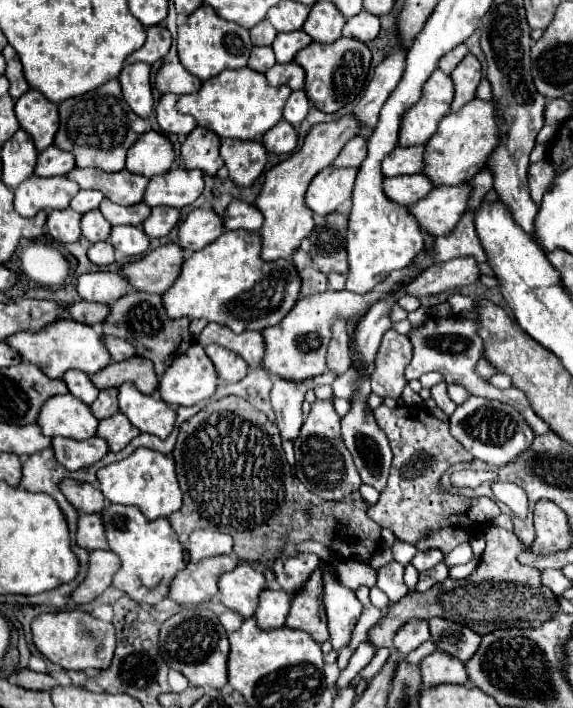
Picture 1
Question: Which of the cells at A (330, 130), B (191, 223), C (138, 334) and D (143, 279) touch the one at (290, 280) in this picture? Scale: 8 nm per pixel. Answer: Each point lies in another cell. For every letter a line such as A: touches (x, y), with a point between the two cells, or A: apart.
A: touches (271, 259)
B: touches (207, 244)
C: touches (168, 312)
D: touches (178, 276)

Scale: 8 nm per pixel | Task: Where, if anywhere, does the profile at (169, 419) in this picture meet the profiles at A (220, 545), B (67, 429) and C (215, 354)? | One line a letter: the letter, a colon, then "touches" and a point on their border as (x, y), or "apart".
A: apart
B: apart
C: apart

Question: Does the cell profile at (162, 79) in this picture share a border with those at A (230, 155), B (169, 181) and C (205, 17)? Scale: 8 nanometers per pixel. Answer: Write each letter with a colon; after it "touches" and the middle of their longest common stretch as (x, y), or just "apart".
A: apart
B: apart
C: touches (189, 71)

